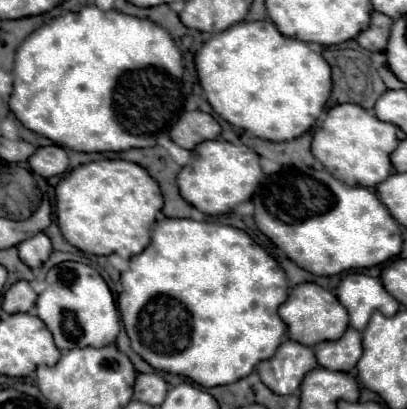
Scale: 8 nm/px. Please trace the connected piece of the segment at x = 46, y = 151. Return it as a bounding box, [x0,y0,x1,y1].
[28,144,68,178]

